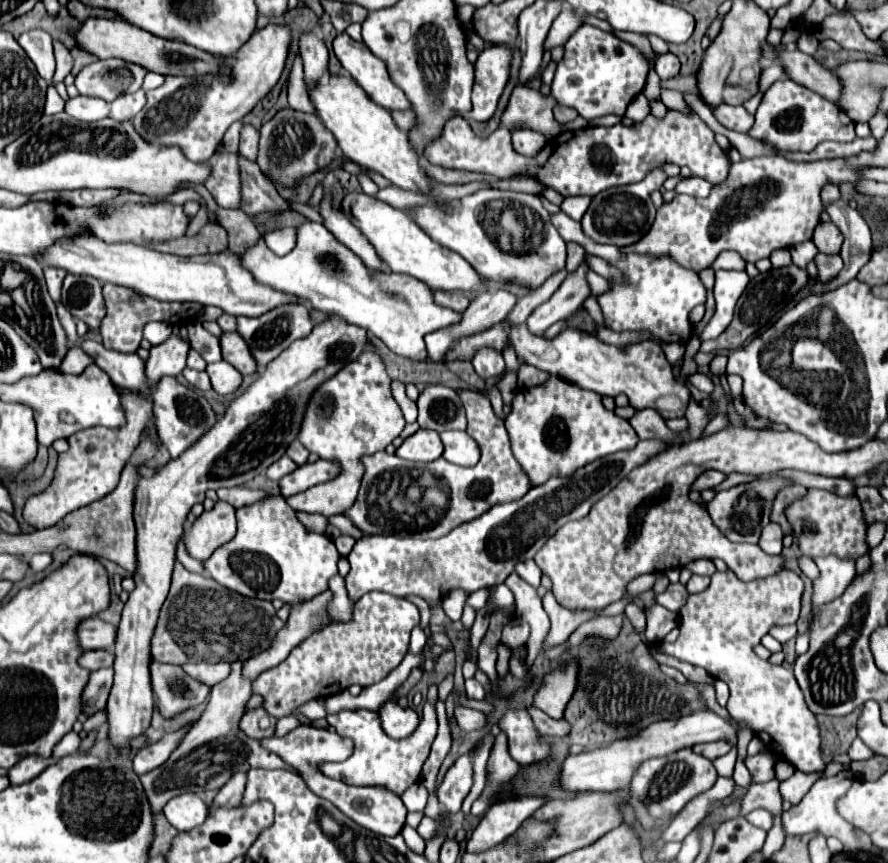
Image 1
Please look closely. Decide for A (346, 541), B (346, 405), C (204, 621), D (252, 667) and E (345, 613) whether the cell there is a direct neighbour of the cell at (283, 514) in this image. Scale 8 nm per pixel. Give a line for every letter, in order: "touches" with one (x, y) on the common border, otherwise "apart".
A: touches (336, 548)
B: touches (290, 506)
C: touches (234, 590)
D: touches (311, 598)
E: touches (329, 580)

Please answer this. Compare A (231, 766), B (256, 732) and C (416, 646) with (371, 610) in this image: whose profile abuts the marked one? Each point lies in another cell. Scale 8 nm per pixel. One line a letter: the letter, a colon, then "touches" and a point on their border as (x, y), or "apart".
A: touches (252, 687)
B: touches (269, 713)
C: touches (409, 638)

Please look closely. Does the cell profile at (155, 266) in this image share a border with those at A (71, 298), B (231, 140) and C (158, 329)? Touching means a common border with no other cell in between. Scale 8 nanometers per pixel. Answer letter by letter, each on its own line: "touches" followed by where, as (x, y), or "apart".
A: touches (86, 275)
B: apart
C: apart

